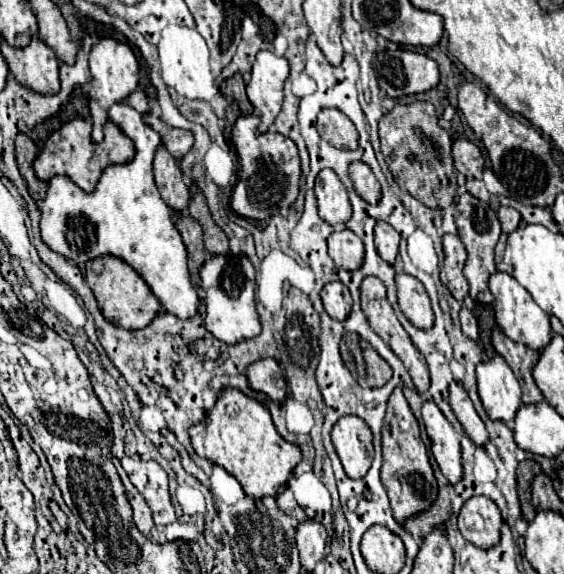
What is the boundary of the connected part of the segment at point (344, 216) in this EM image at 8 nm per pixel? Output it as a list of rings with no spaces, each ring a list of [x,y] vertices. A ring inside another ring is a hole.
[[[323,169],[315,179],[315,195],[319,203],[319,217],[329,225],[341,225],[351,219],[351,203],[347,189],[331,169]]]

